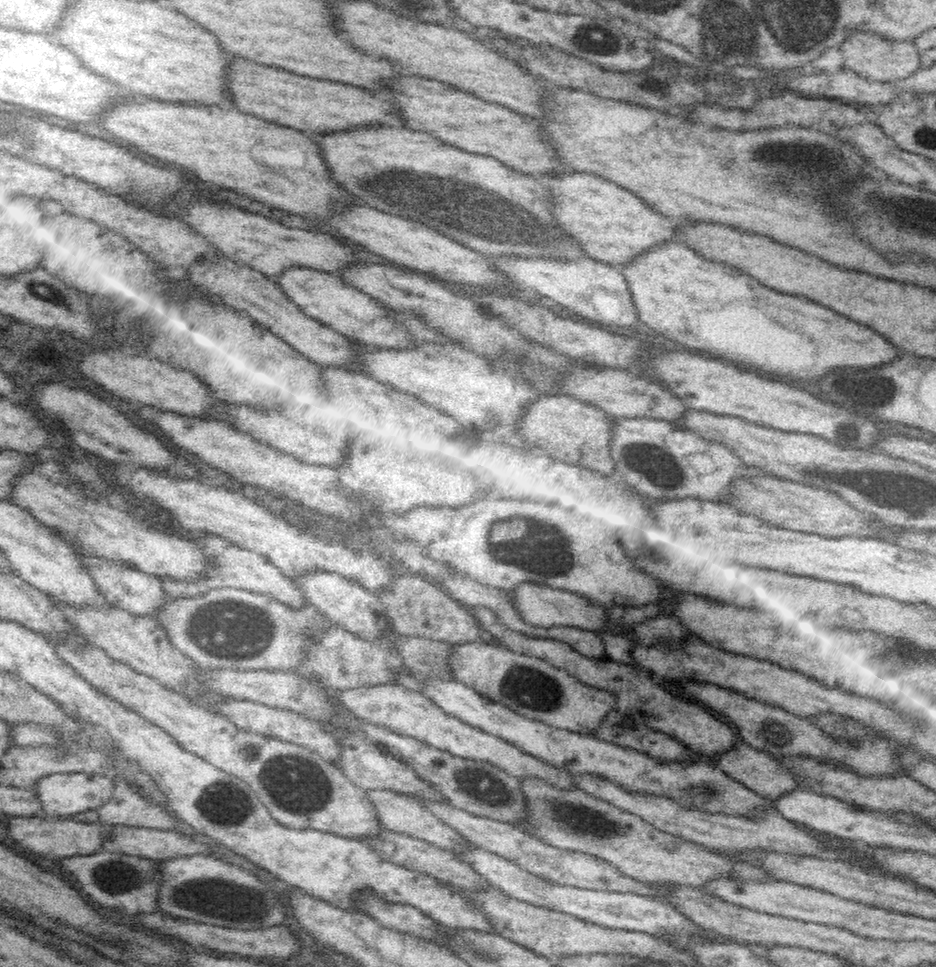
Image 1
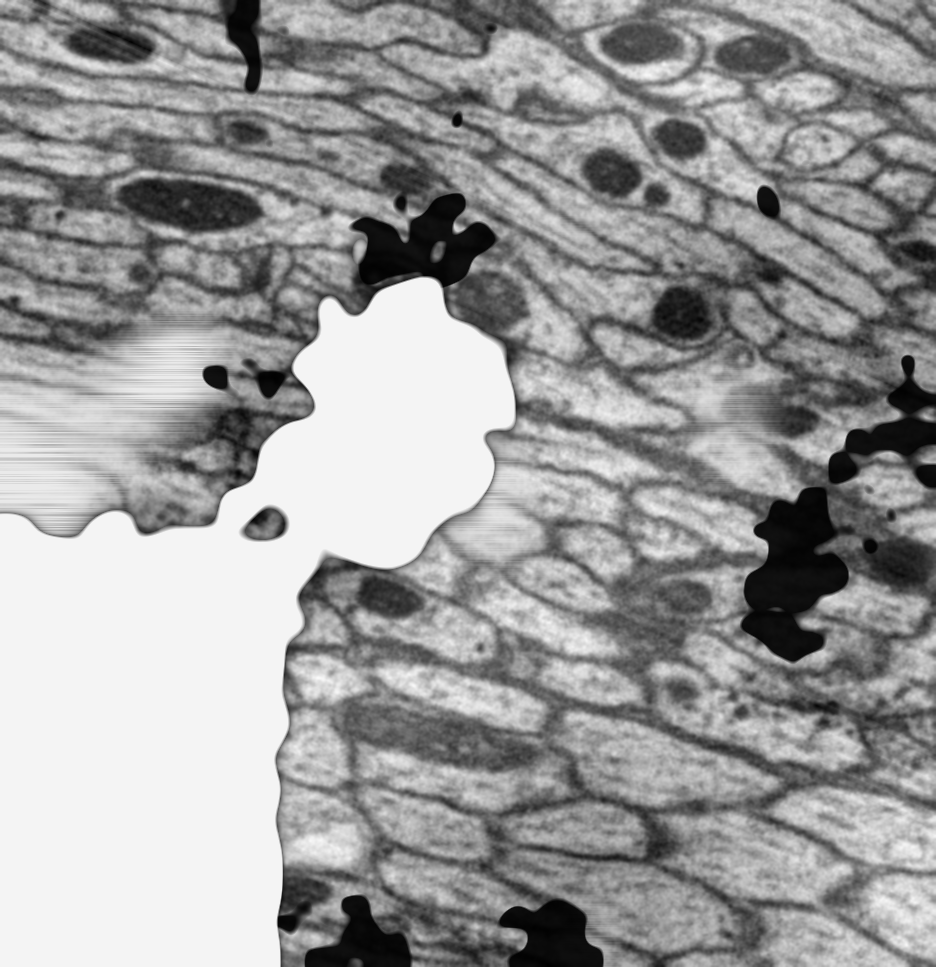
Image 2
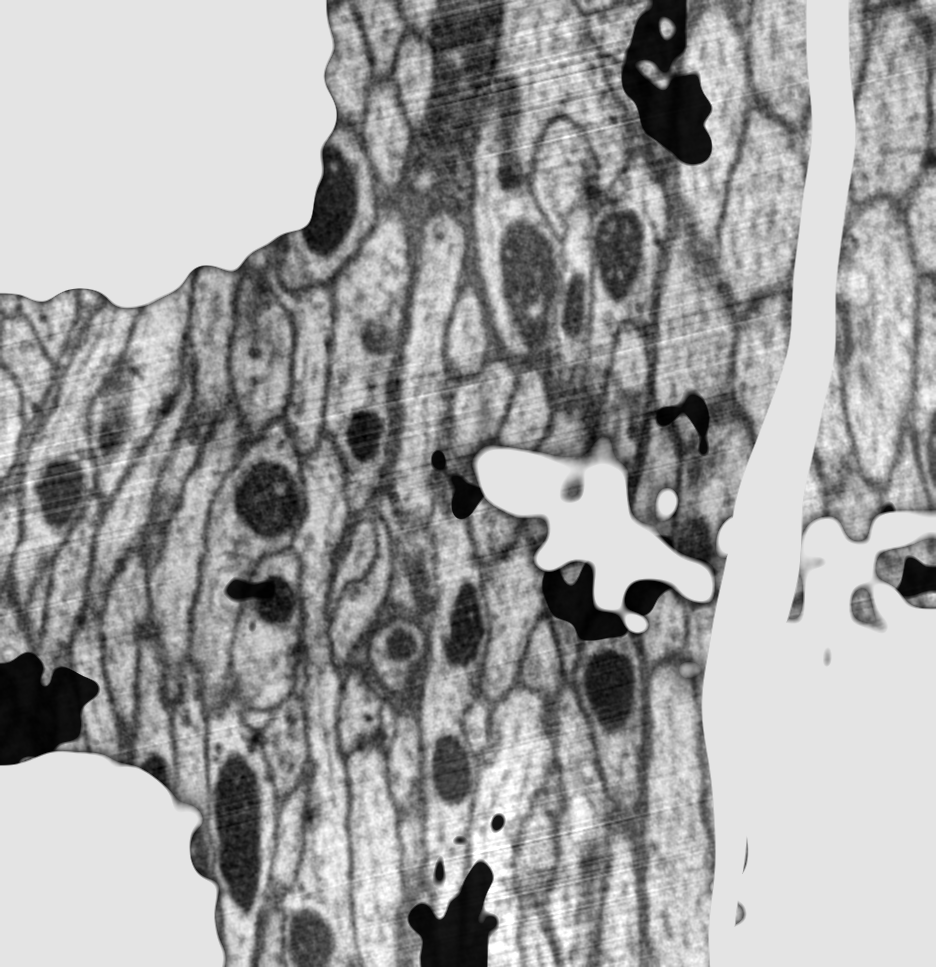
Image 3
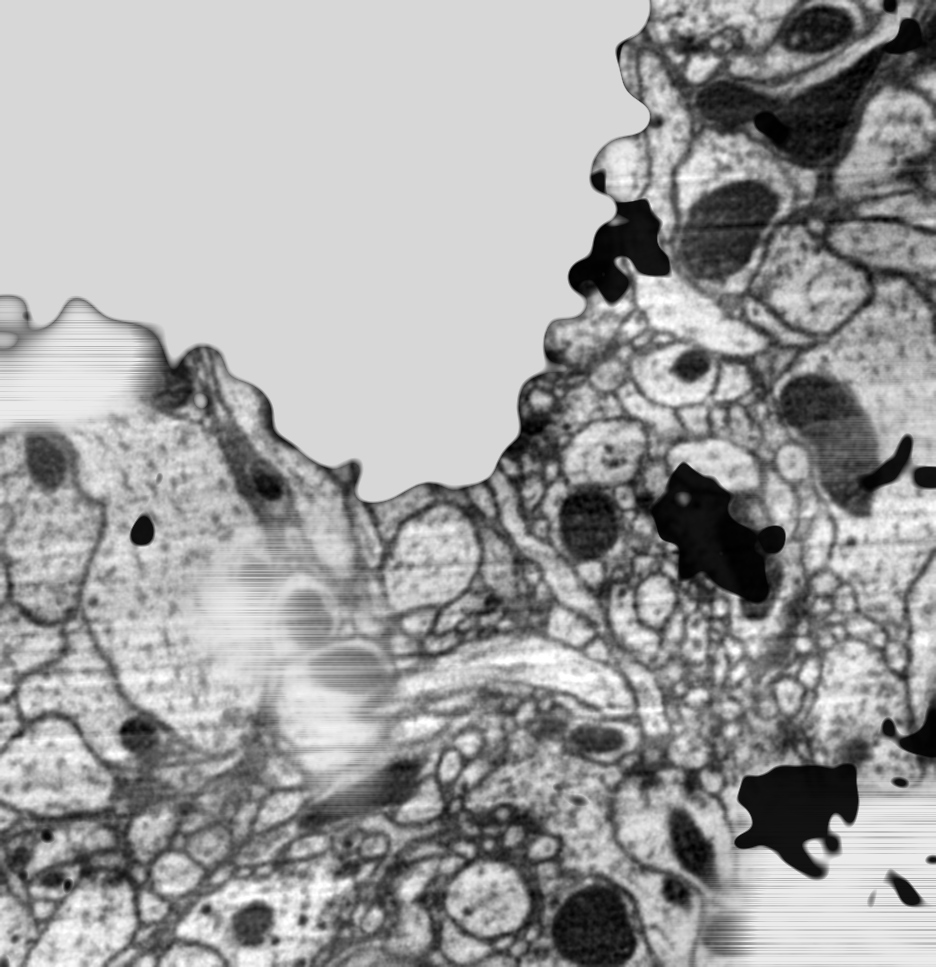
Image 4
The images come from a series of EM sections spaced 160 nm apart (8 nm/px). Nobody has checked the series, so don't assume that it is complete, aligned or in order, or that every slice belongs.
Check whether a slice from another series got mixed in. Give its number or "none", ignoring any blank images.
4

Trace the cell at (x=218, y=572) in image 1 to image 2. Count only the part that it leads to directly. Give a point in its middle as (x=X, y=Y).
(x=627, y=347)

